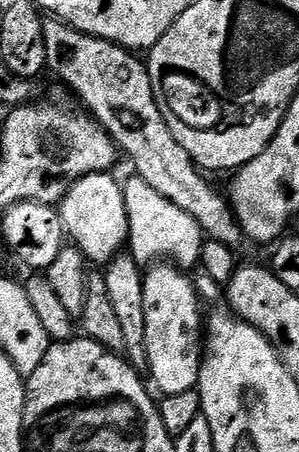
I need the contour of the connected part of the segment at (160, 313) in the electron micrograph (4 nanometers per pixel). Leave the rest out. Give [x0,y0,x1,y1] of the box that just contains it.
[144,264,202,395]

